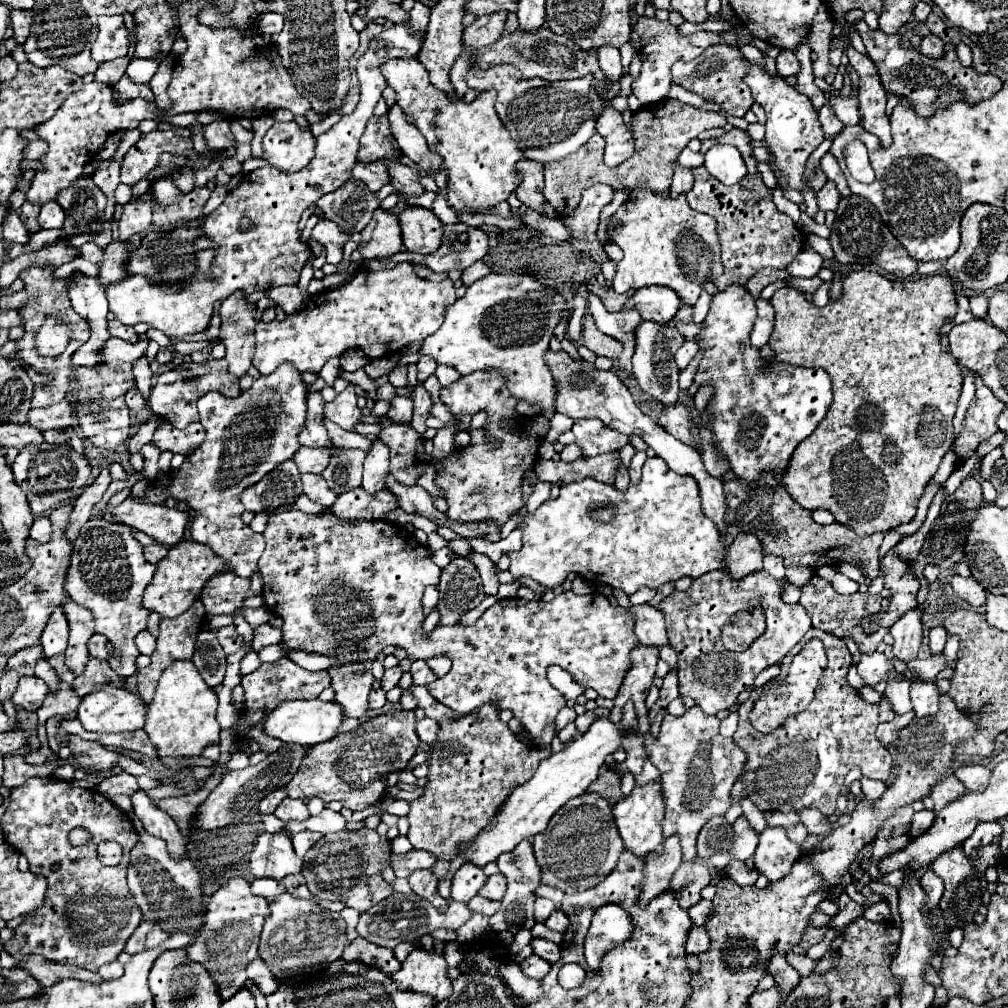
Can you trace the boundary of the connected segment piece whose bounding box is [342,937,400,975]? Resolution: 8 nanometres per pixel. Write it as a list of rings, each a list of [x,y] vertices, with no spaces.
[[[356,937],[352,943],[346,945],[342,959],[344,961],[360,961],[370,967],[378,967],[388,975],[392,975],[394,971],[400,969],[400,961],[394,957],[392,949],[378,947],[362,937]]]

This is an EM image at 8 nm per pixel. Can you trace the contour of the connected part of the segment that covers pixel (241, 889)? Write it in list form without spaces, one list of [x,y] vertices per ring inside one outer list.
[[[244,877],[228,879],[216,893],[210,895],[204,915],[204,929],[196,937],[196,943],[188,947],[188,957],[202,963],[210,971],[222,999],[230,999],[244,987],[248,977],[240,973],[244,973],[246,965],[258,955],[260,931],[266,915],[270,915],[268,901],[254,897],[250,891],[250,881]]]

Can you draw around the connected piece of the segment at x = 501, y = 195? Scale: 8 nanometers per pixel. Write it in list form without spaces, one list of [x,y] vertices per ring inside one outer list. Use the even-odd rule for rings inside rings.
[[[388,59],[382,63],[382,75],[396,91],[396,103],[404,113],[414,117],[414,125],[426,137],[430,149],[444,159],[444,169],[448,173],[448,203],[462,213],[488,209],[506,201],[520,183],[514,165],[522,157],[522,151],[518,151],[514,139],[496,115],[494,91],[478,93],[472,103],[460,99],[452,101],[430,83],[428,71],[418,59]]]

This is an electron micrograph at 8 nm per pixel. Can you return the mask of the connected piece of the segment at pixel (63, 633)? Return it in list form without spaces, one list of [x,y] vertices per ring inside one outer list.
[[[58,607],[50,615],[50,619],[48,619],[46,627],[44,627],[44,633],[42,633],[44,655],[52,657],[56,653],[64,653],[66,645],[68,645],[68,621],[66,621],[62,609]]]

